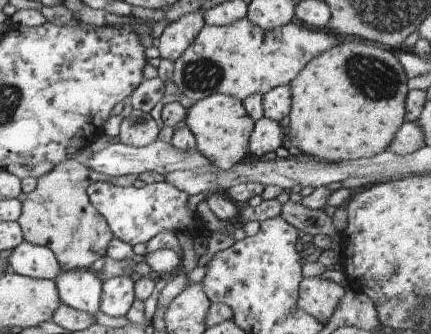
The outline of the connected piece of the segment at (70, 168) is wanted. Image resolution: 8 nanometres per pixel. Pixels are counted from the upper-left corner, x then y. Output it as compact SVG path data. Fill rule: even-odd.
M69 158L52 167L52 170L38 177L34 191L22 202L22 212L17 223L21 226L25 242L45 246L53 250L63 271L89 270L91 265L106 256L113 232L97 208L90 202L88 187L93 182L109 182L117 186L133 186L138 175L108 176Z

